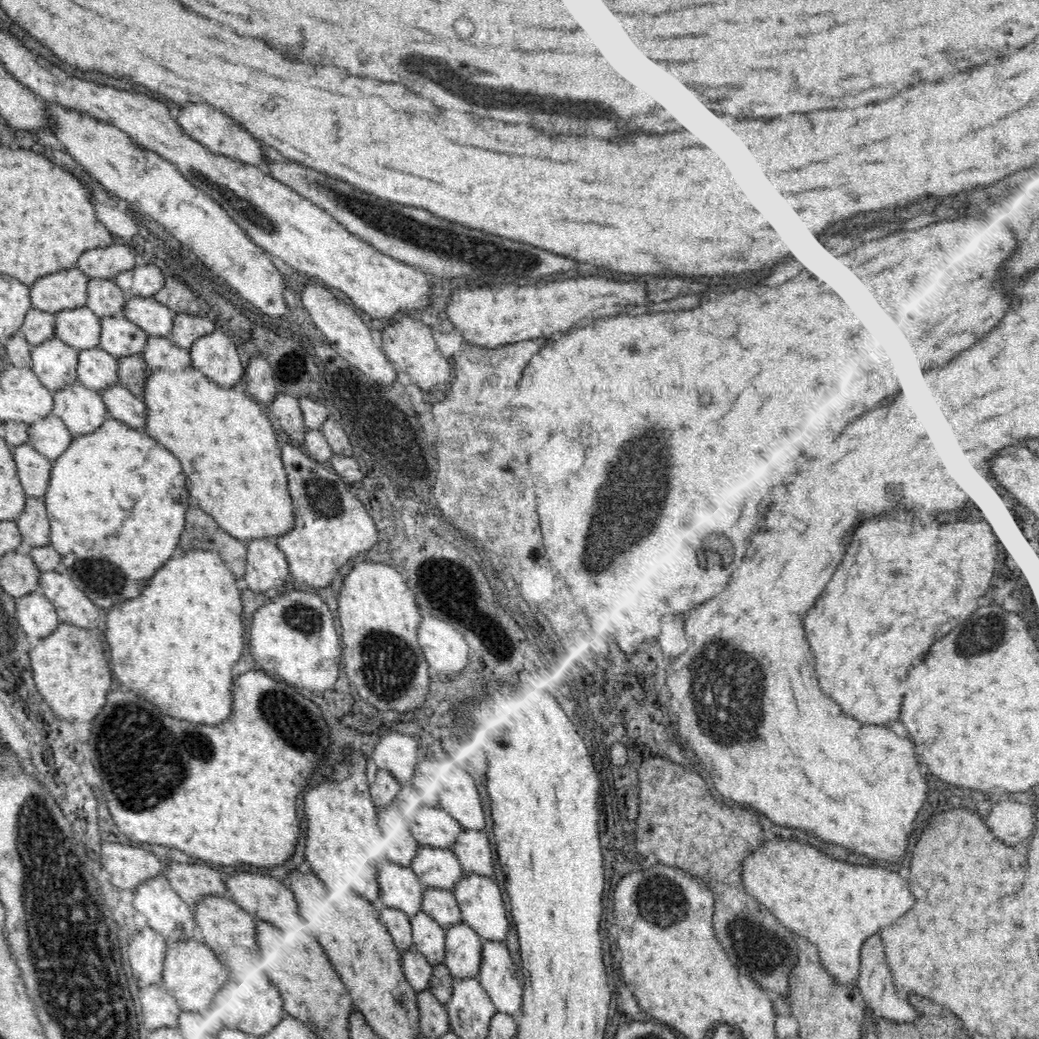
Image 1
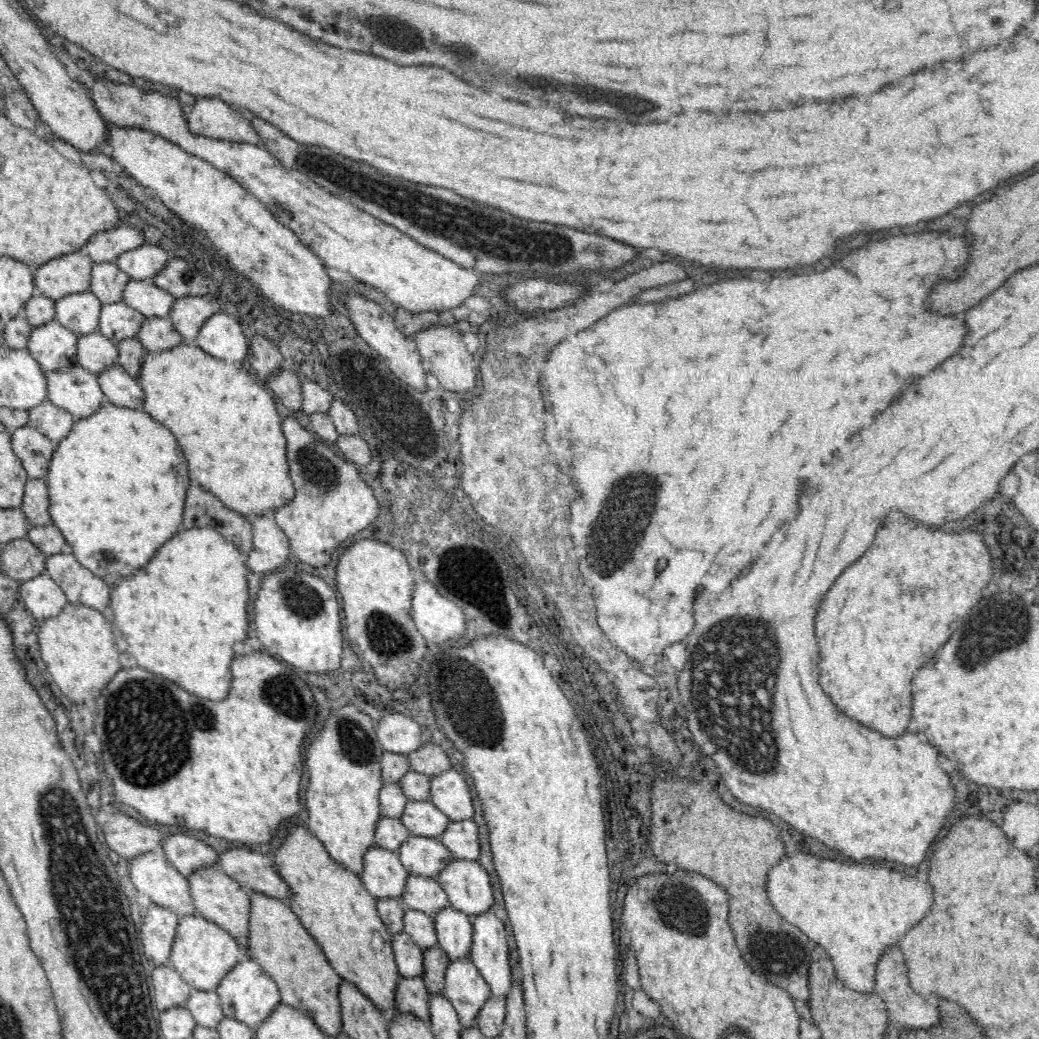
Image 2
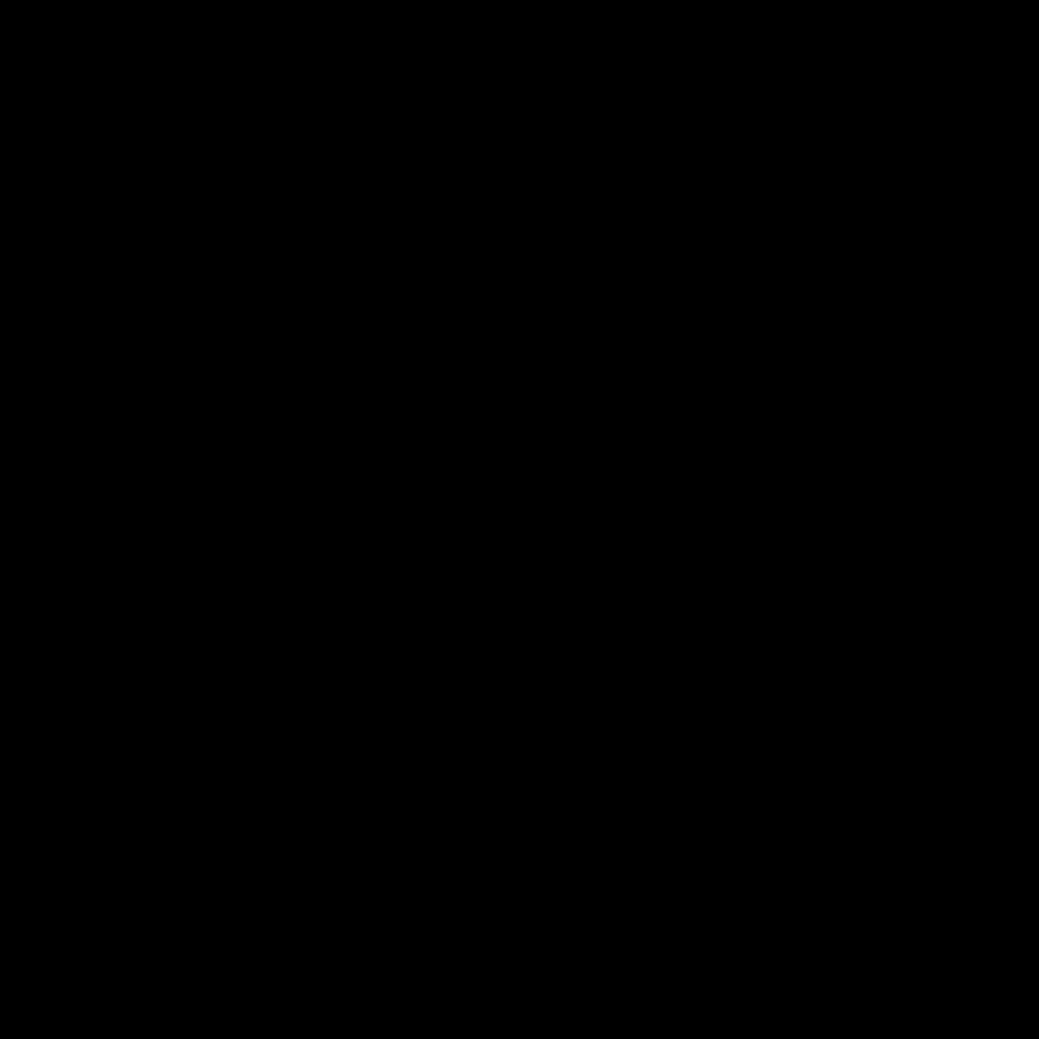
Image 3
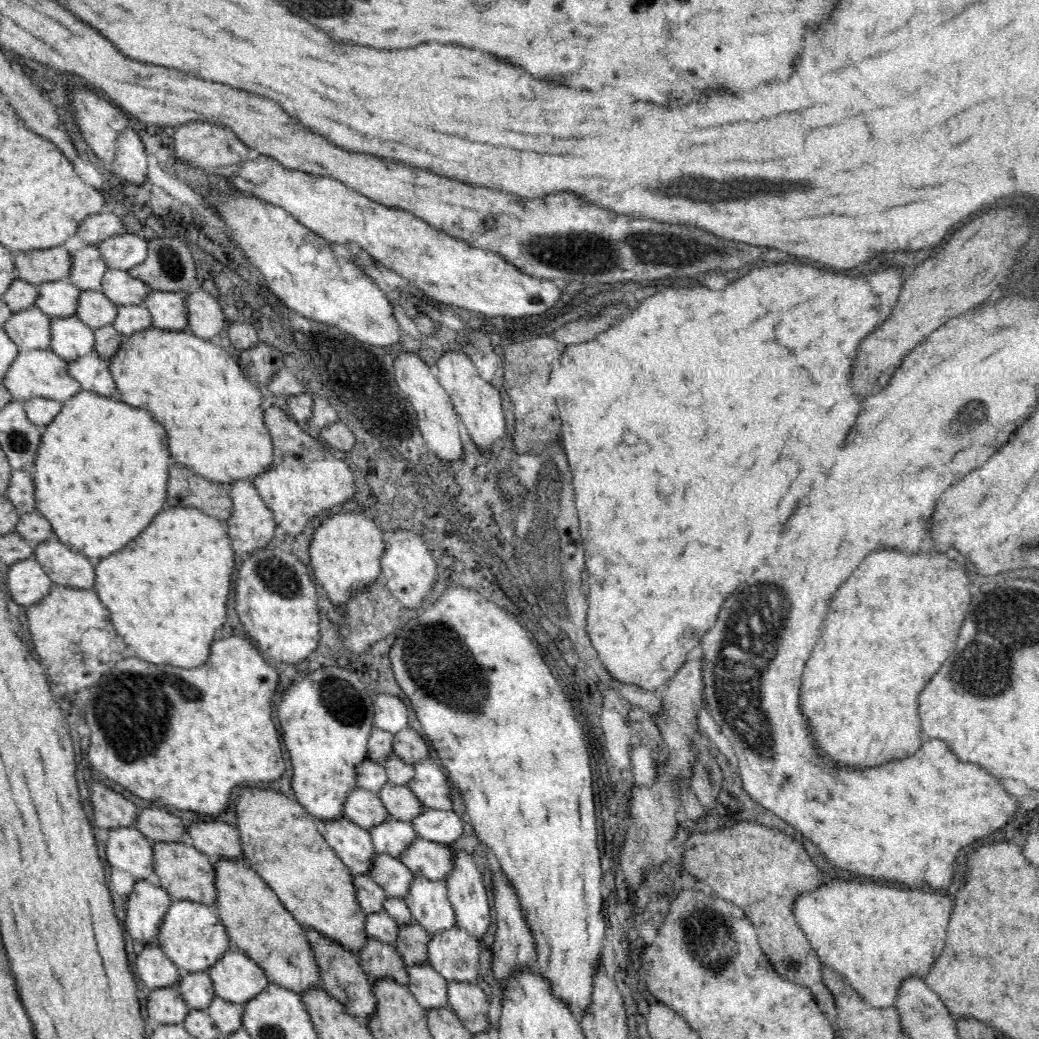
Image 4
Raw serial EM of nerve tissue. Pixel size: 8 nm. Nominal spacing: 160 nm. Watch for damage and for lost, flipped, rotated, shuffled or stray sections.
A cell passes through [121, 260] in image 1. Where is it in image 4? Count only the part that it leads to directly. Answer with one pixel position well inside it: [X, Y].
[94, 229]

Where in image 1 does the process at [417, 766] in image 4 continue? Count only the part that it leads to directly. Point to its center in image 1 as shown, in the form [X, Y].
[458, 794]

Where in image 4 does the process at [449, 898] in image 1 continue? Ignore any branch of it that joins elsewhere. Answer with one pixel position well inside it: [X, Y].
[390, 872]

